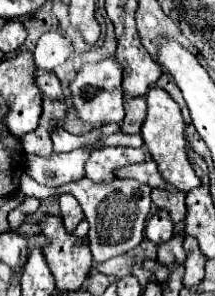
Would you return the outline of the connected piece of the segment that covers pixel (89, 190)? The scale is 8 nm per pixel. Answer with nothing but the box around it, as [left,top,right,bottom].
[20,173,151,263]

